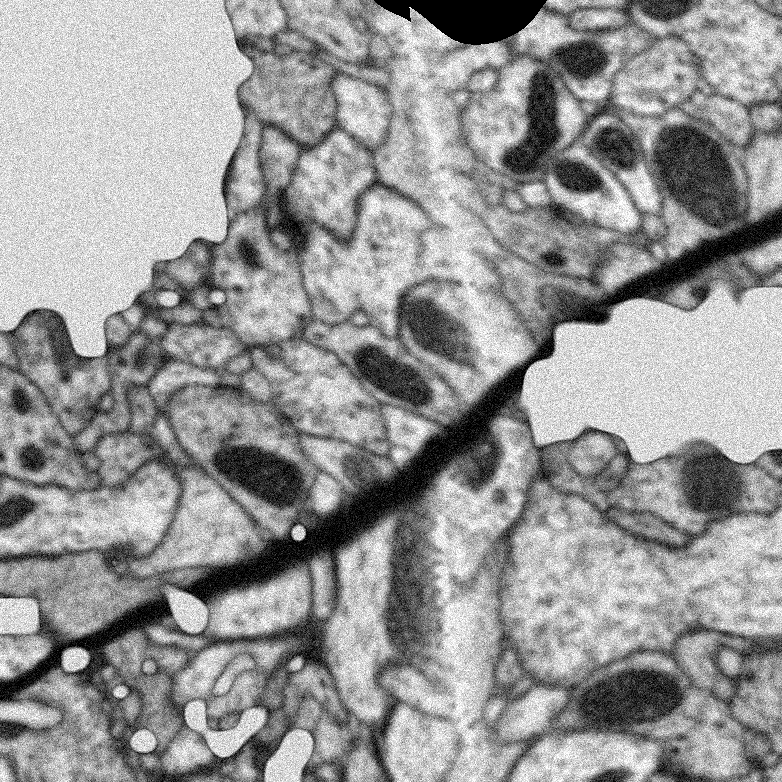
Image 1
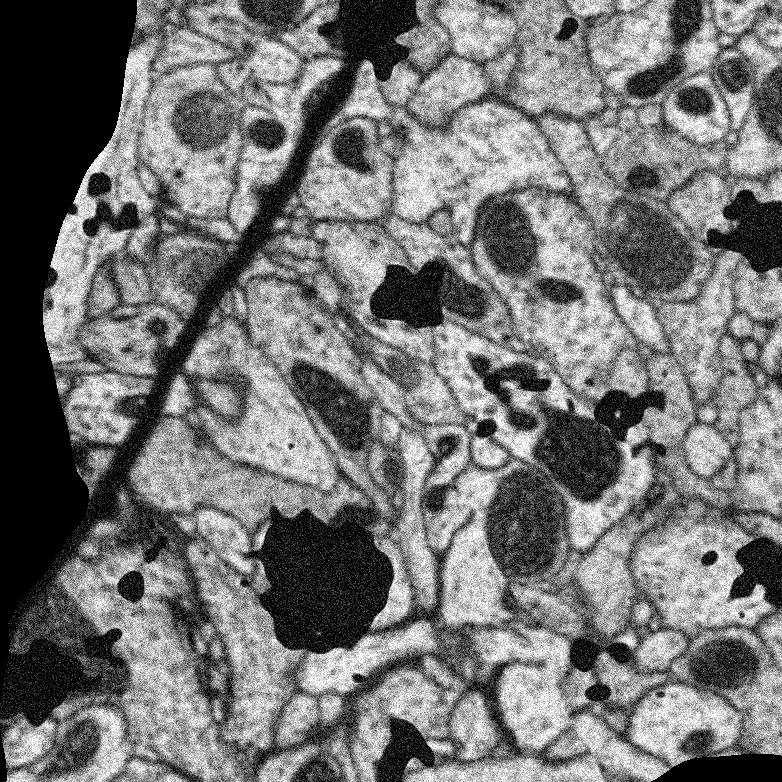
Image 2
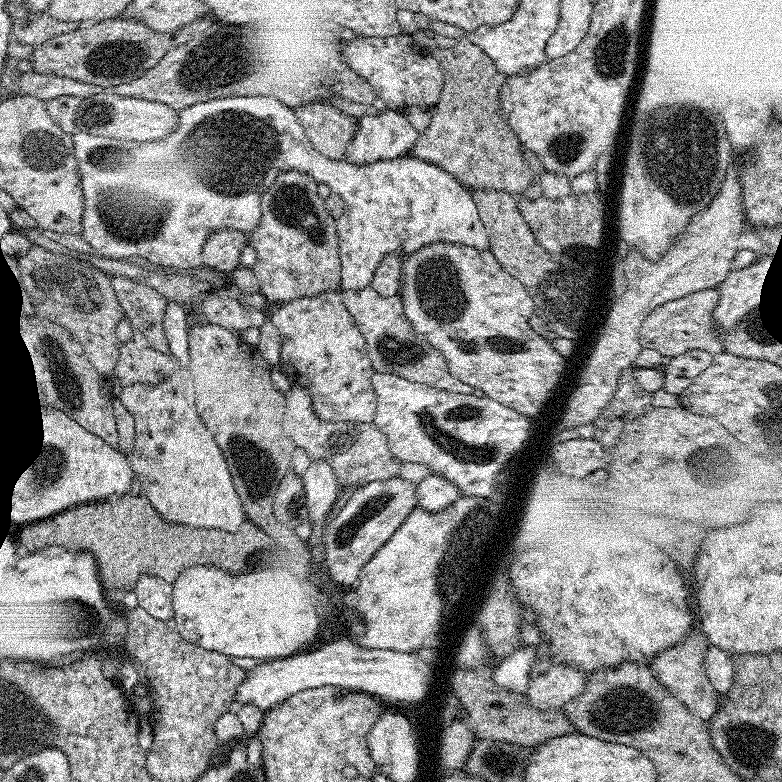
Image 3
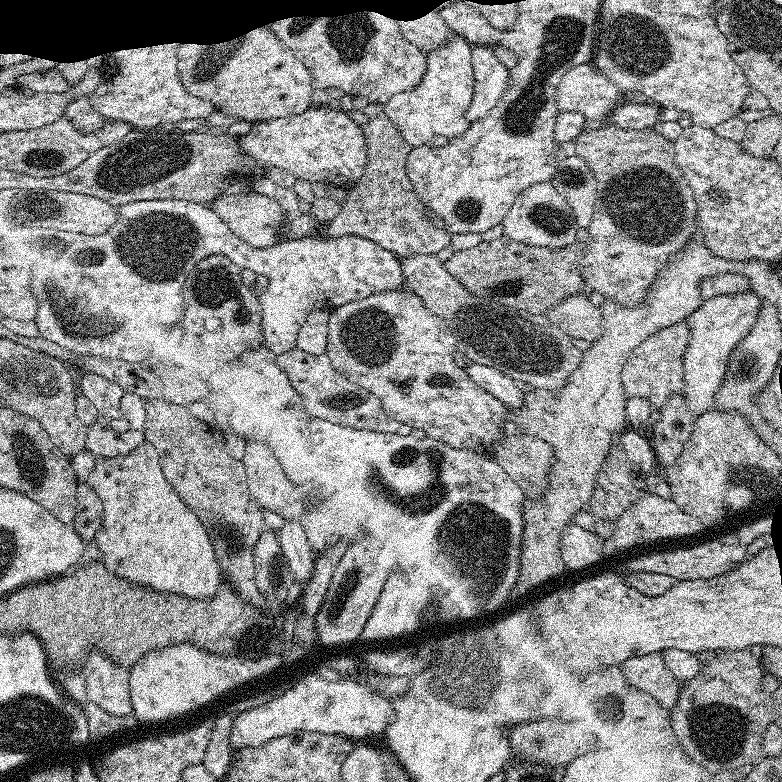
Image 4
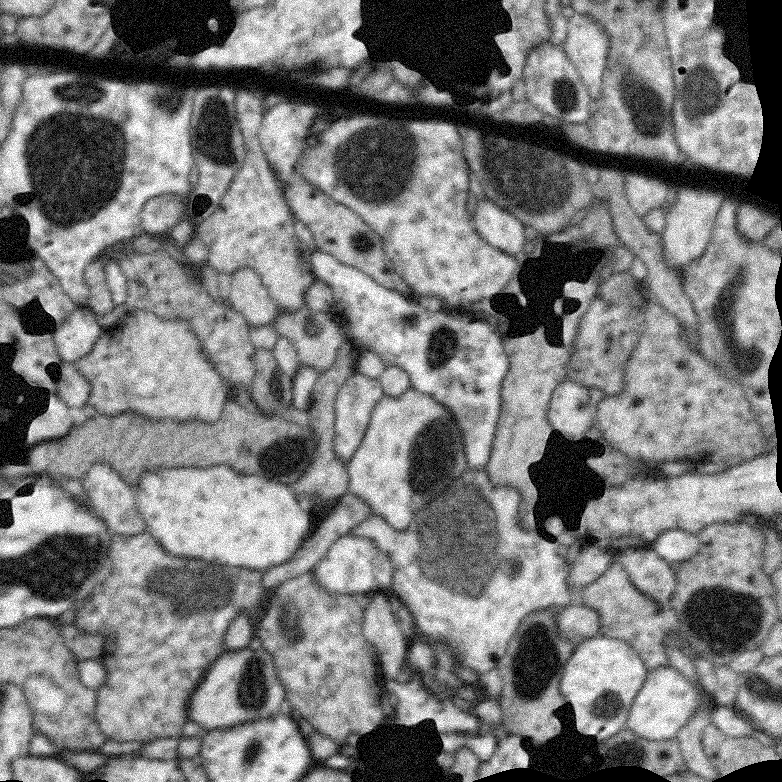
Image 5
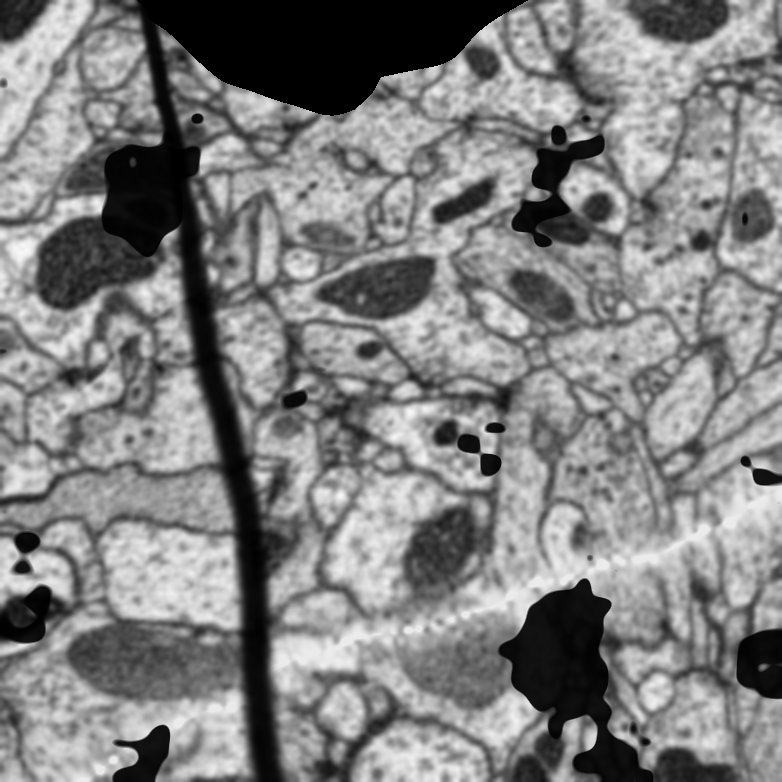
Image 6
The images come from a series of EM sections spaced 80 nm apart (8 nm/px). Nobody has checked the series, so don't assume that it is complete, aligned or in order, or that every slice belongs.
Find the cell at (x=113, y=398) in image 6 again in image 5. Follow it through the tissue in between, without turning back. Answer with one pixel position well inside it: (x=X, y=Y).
(x=78, y=337)

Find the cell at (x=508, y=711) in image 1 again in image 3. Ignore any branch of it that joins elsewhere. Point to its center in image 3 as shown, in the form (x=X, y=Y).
(x=549, y=693)

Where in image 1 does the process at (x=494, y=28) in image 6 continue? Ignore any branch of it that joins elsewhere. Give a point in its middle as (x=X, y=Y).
(x=488, y=48)

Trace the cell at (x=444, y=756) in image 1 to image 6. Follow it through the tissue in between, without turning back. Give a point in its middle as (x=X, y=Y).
(x=490, y=666)

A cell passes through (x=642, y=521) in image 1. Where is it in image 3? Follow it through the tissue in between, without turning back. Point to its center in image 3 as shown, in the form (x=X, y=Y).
(x=680, y=539)

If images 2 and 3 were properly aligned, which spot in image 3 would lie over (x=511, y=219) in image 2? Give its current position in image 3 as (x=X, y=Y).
(x=444, y=279)

